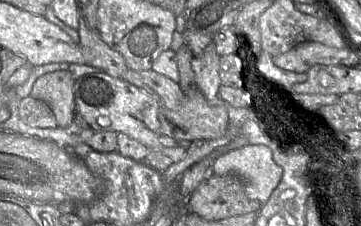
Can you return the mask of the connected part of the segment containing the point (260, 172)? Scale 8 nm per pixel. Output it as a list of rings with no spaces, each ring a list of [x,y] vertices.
[[[246,145],[215,156],[213,174],[218,176],[235,175],[242,179],[246,196],[264,204],[277,188],[282,178],[282,168],[276,164],[271,150],[265,145]]]

